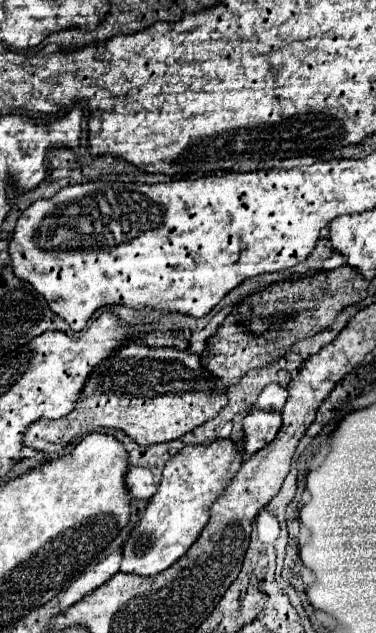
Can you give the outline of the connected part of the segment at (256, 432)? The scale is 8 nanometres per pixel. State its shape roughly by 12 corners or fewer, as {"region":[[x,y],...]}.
{"region":[[252,410],[244,418],[248,456],[278,434],[278,412]]}

